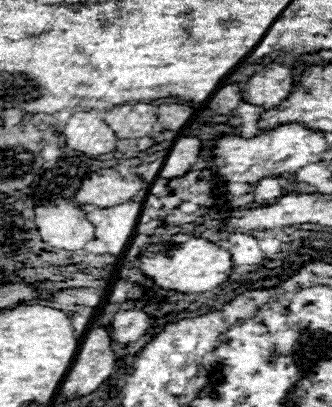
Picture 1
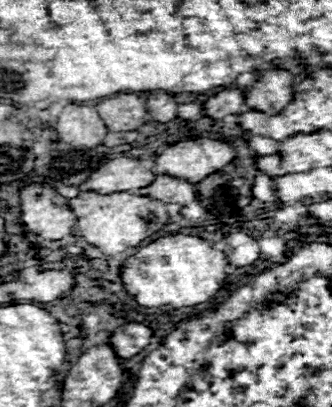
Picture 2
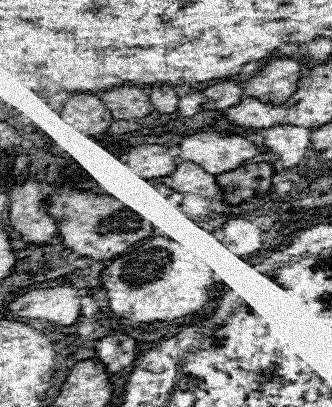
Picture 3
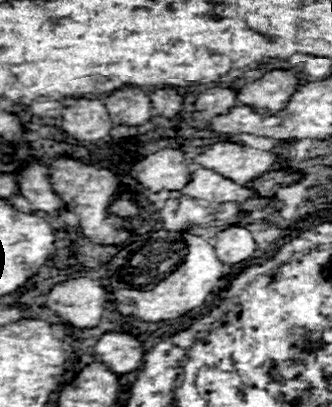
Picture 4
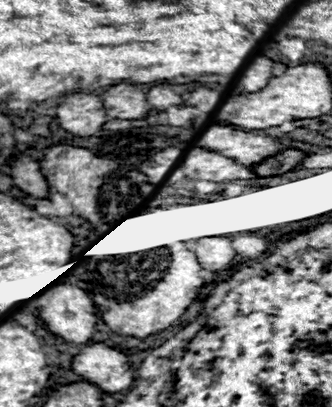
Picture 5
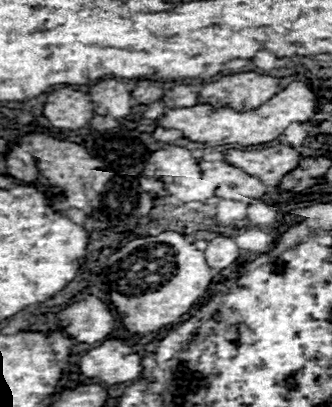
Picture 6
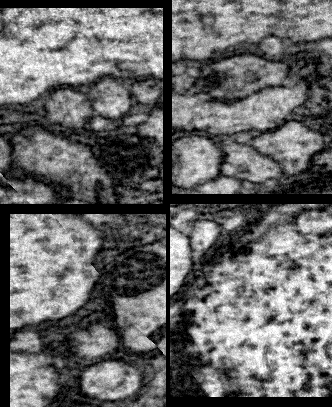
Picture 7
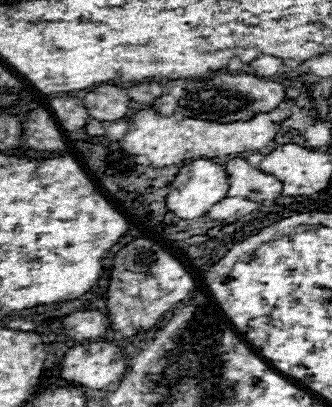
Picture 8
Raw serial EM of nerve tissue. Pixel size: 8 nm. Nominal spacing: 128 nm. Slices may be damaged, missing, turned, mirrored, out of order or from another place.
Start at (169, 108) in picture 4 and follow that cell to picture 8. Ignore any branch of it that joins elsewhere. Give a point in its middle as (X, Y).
(144, 94)

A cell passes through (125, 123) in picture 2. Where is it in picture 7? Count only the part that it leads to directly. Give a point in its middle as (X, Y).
(109, 99)

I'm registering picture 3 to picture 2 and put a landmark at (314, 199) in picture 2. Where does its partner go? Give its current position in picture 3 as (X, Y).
(320, 190)

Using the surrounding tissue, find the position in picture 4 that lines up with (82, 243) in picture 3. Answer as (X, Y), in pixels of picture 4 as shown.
(98, 231)

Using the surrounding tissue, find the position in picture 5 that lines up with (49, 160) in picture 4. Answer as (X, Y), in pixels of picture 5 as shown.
(48, 162)

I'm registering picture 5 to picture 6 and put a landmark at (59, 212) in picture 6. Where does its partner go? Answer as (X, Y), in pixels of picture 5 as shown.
(58, 211)

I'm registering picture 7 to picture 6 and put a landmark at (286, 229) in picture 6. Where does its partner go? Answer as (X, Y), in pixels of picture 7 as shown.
(276, 210)

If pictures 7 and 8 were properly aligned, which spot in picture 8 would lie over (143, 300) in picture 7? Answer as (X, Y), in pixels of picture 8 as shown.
(150, 283)

